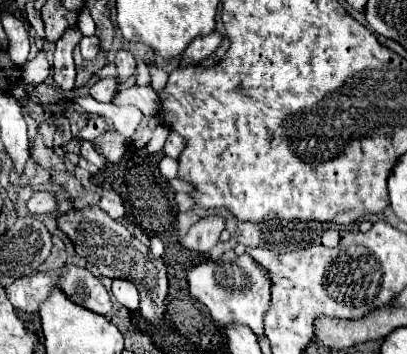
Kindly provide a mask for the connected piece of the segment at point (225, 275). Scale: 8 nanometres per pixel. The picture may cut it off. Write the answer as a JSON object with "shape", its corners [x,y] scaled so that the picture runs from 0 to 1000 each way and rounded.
{"shape":[[[572,703],[553,720],[577,720],[568,737],[504,737],[484,754],[469,754],[459,771],[464,822],[479,845],[489,845],[518,884],[518,895],[543,912],[563,918],[568,907],[587,907],[622,929],[622,941],[646,946],[646,895],[661,873],[666,850],[666,794],[661,771],[631,737],[622,737],[607,715],[582,720]]]}

